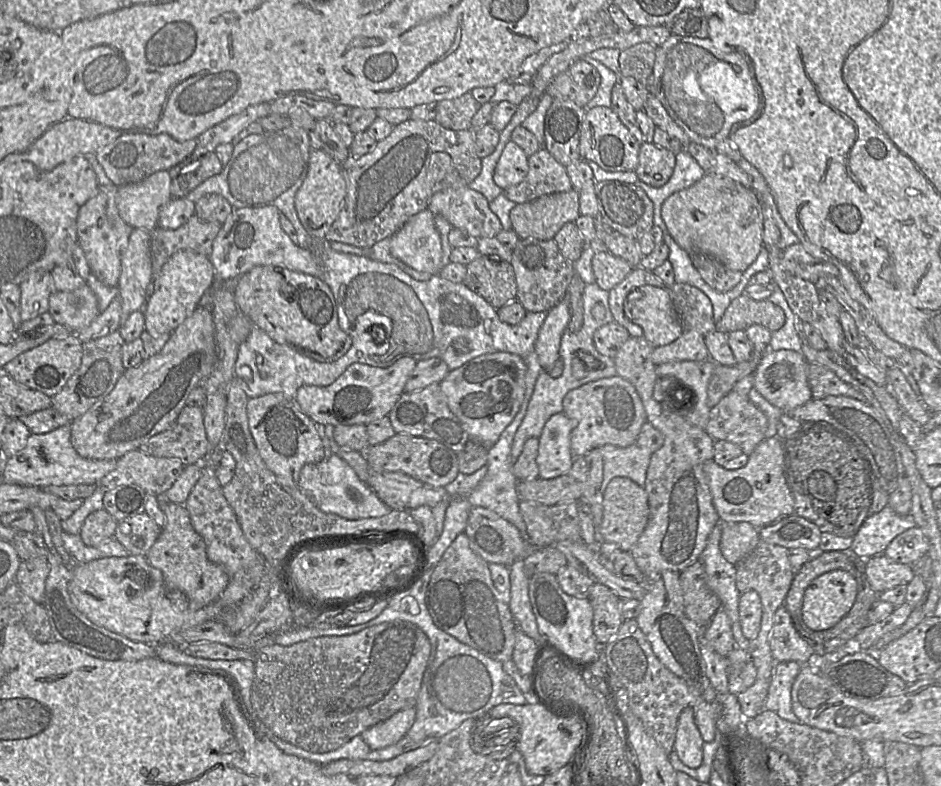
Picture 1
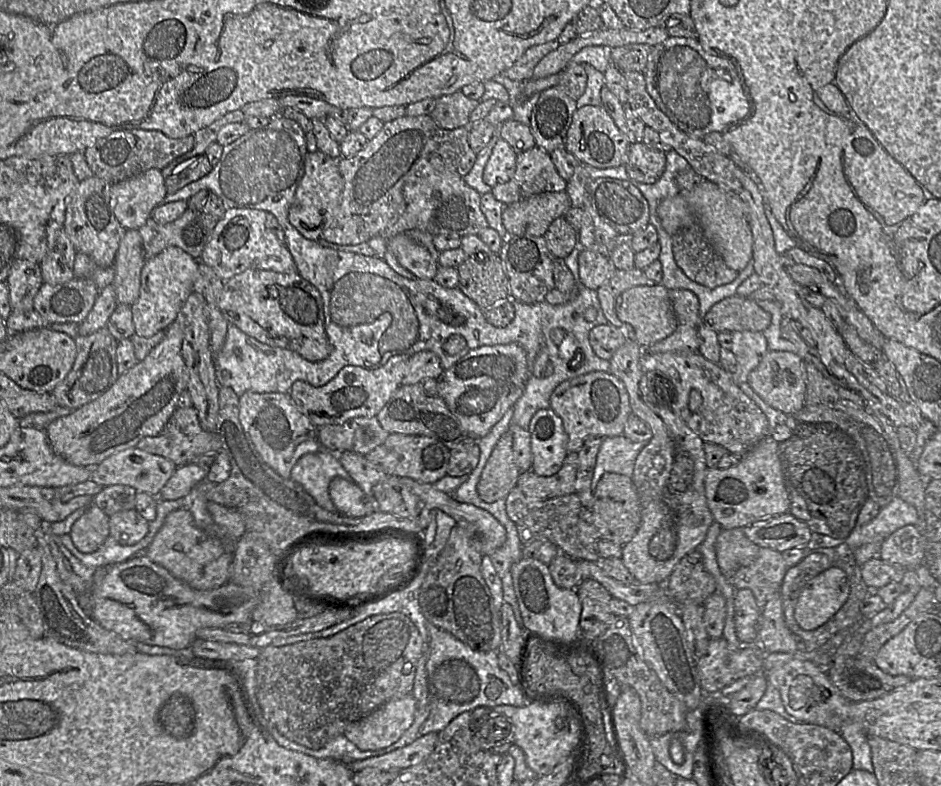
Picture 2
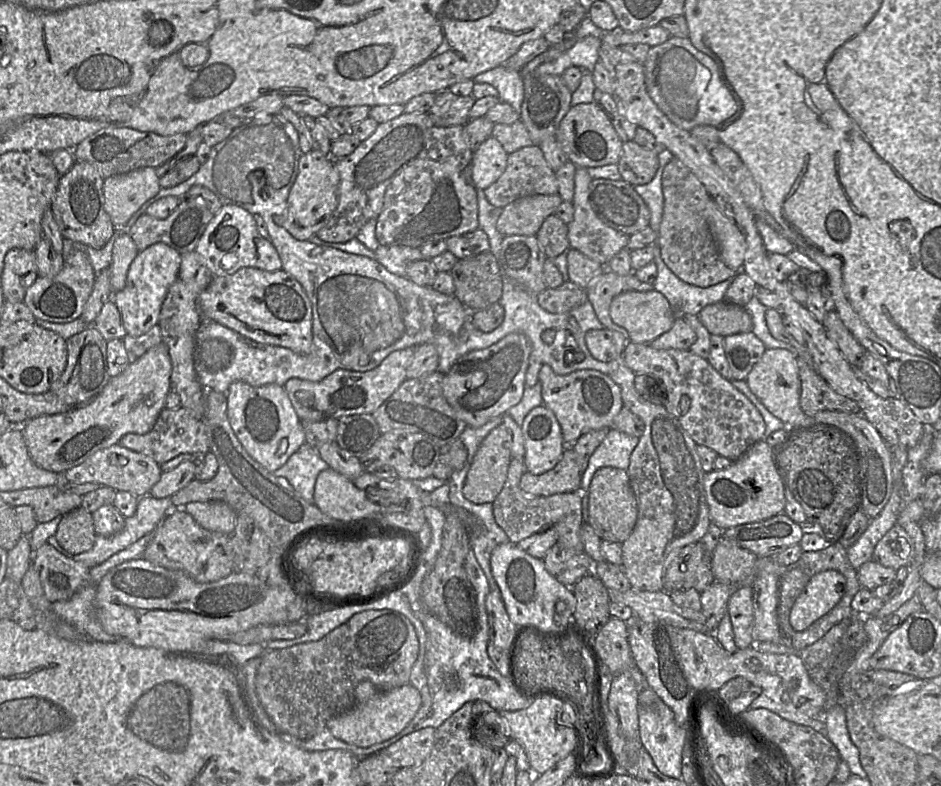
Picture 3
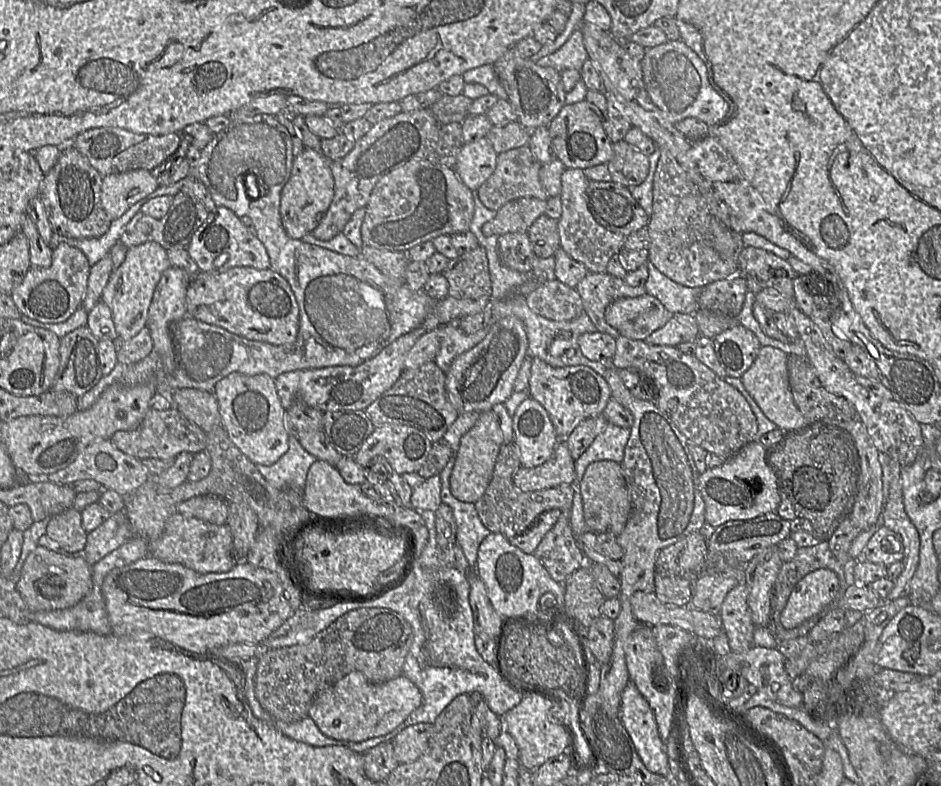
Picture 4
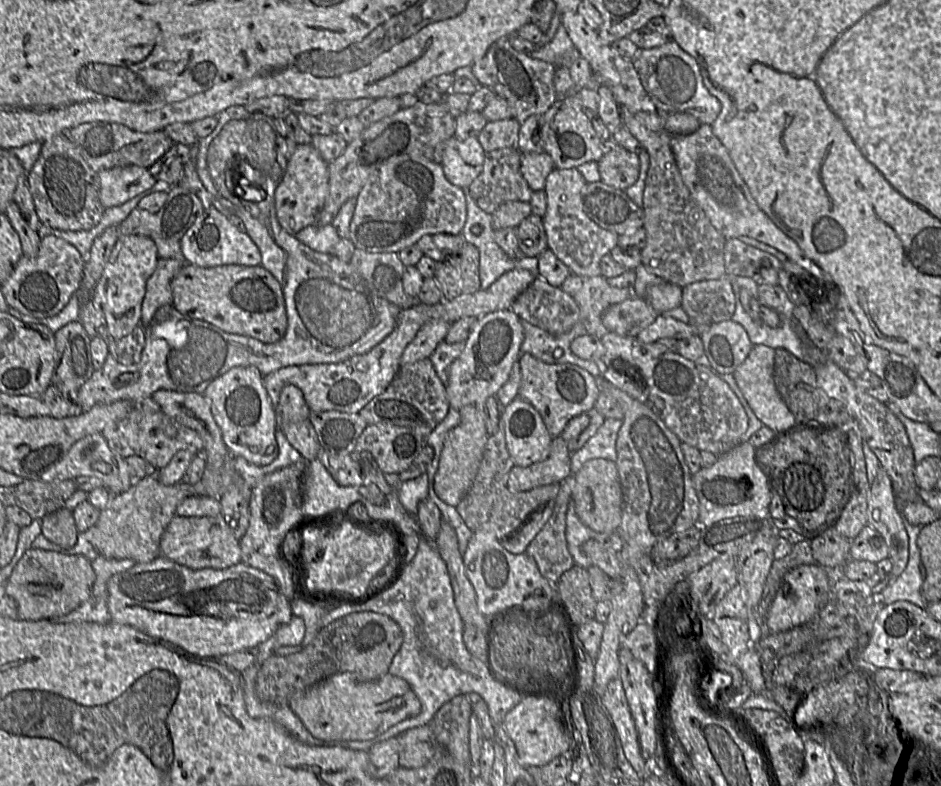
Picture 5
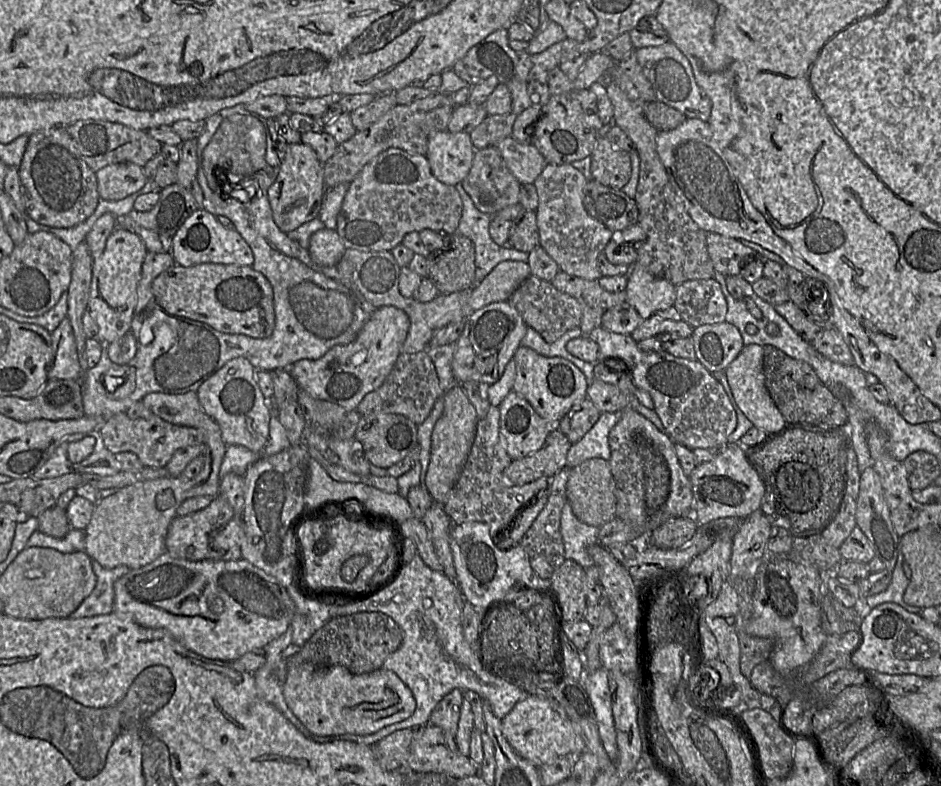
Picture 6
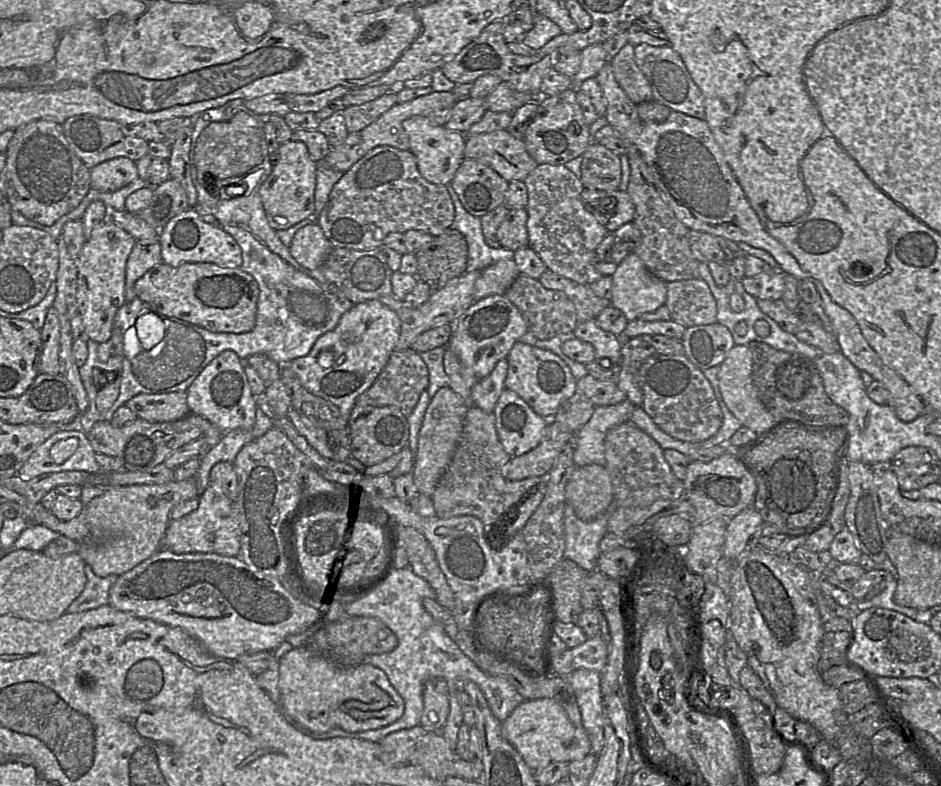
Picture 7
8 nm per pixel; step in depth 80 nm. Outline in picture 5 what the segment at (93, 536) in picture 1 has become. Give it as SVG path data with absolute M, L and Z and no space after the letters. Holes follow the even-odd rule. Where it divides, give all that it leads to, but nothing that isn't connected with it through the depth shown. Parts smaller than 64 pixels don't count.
M64 507L45 515L41 518L41 533L63 548L73 547L79 533L73 512Z

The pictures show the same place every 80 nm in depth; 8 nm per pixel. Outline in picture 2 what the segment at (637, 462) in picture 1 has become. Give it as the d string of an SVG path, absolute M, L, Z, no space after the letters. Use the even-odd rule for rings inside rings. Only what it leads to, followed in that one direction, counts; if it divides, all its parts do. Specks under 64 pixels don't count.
M624 435L603 439L597 454L592 479L593 490L605 473L617 473L631 478L636 458L644 445L632 442Z

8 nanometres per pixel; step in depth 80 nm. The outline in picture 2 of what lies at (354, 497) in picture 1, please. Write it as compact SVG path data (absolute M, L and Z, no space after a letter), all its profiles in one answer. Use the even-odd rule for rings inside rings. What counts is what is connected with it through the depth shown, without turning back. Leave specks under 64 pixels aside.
M325 449L302 456L290 473L290 479L300 485L318 506L329 512L336 512L329 495L329 484L336 477L350 480L338 455Z

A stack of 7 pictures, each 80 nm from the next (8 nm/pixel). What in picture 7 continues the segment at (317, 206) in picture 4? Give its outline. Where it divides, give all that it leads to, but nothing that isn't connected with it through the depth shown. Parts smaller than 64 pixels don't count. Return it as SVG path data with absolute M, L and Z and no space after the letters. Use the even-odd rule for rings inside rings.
M289 141L279 146L272 172L259 189L267 221L272 229L286 230L314 216L316 169L317 163L311 159L304 143Z

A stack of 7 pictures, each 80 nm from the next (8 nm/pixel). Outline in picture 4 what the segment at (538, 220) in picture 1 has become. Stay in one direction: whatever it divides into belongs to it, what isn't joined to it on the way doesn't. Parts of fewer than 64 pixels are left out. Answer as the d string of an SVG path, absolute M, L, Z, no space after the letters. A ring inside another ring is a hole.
M523 197L504 204L496 211L496 216L482 226L487 235L501 235L511 232L527 232L541 215L545 214L547 200Z

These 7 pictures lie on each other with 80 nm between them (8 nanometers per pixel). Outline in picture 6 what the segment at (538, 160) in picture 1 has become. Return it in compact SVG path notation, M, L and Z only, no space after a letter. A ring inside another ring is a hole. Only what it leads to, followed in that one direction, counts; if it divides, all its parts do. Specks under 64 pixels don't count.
M496 146L478 149L468 175L461 186L471 197L476 208L494 216L501 209L519 203L522 183L508 169L500 150Z

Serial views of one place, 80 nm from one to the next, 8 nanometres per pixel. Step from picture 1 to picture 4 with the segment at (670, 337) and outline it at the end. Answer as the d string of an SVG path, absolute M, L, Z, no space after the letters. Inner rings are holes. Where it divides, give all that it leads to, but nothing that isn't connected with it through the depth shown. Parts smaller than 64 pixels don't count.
M654 296L620 298L609 304L604 318L625 338L644 341L663 327L673 315Z

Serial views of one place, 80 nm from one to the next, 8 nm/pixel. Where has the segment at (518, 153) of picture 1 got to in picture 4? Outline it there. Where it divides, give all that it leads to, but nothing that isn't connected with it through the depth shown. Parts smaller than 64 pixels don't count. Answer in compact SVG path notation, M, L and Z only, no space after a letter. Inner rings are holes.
M482 137L461 147L454 170L460 180L472 191L492 175L496 167L498 153L492 143Z

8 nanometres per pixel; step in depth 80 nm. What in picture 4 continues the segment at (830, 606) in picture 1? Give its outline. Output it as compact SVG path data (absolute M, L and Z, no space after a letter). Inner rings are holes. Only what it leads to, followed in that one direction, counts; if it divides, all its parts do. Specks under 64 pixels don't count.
M817 569L808 573L792 590L780 615L781 625L786 629L795 628L828 609L839 588L839 577L833 570Z

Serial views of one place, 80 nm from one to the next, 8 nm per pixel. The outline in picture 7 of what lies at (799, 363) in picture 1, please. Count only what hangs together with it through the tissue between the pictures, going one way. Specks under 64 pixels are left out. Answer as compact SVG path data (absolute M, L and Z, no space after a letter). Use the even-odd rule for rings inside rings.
M735 345L719 366L718 384L720 398L728 410L757 434L769 431L776 422L761 403L752 380L752 352L747 345Z

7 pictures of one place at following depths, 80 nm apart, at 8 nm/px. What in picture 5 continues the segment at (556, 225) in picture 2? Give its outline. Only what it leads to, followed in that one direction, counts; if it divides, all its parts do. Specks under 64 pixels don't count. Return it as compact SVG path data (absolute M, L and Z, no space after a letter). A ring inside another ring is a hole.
M531 213L517 226L518 245L523 255L538 257L548 249L543 218Z

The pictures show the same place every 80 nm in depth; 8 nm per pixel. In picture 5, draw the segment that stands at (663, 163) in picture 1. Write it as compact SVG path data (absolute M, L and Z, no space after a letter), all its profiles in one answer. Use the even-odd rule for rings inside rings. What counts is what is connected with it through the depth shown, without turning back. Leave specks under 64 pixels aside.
M612 138L603 141L603 155L597 162L601 181L617 189L626 190L639 177L639 155Z

